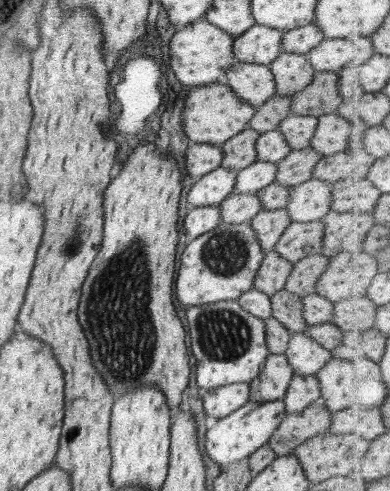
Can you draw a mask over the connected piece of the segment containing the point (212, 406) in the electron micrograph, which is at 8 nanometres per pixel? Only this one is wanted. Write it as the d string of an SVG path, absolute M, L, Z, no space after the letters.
M248 383L227 384L219 388L212 388L205 391L204 411L207 416L225 418L249 402L250 398L251 388Z

